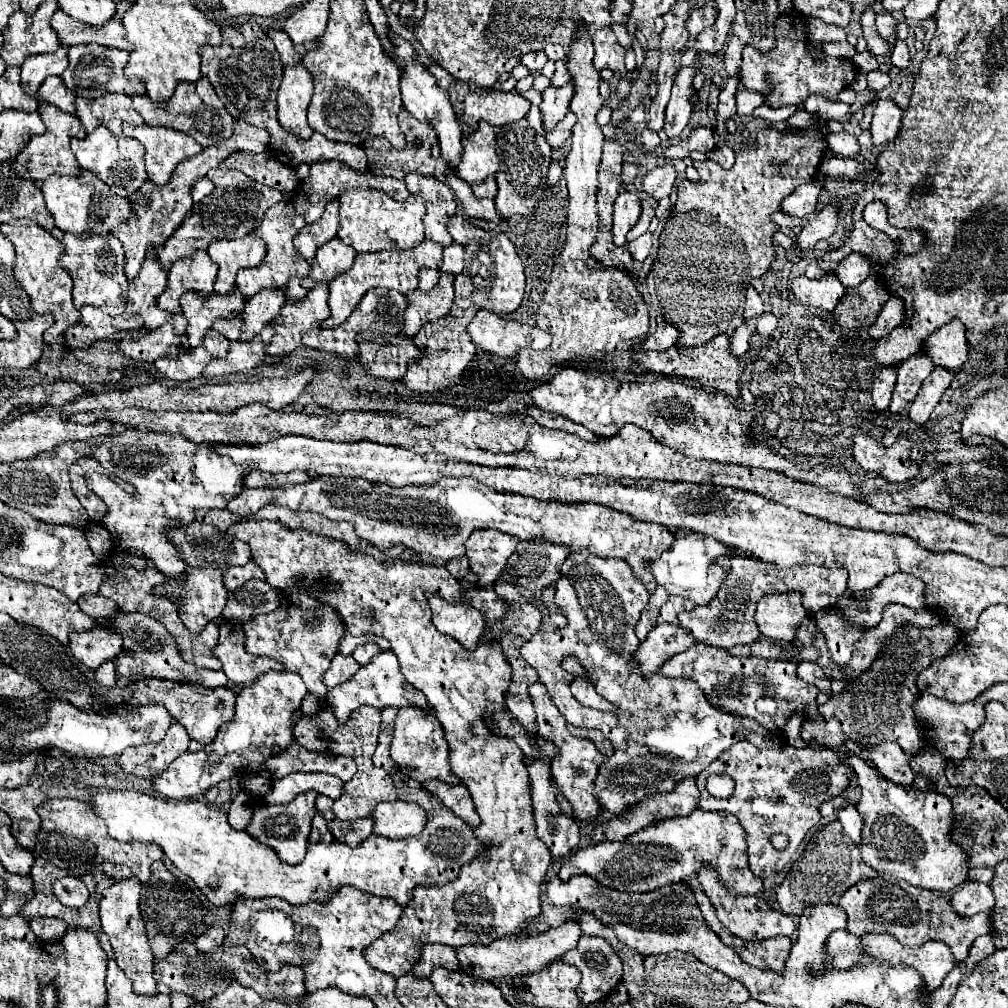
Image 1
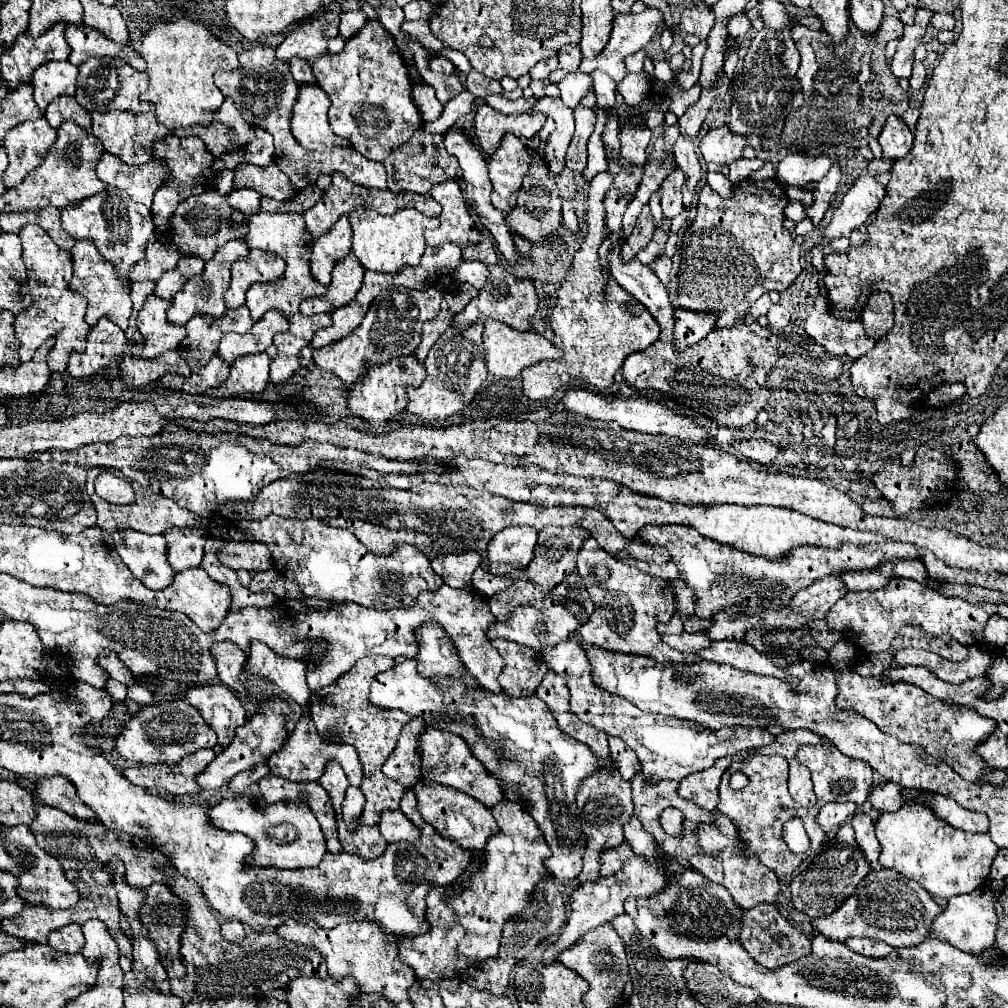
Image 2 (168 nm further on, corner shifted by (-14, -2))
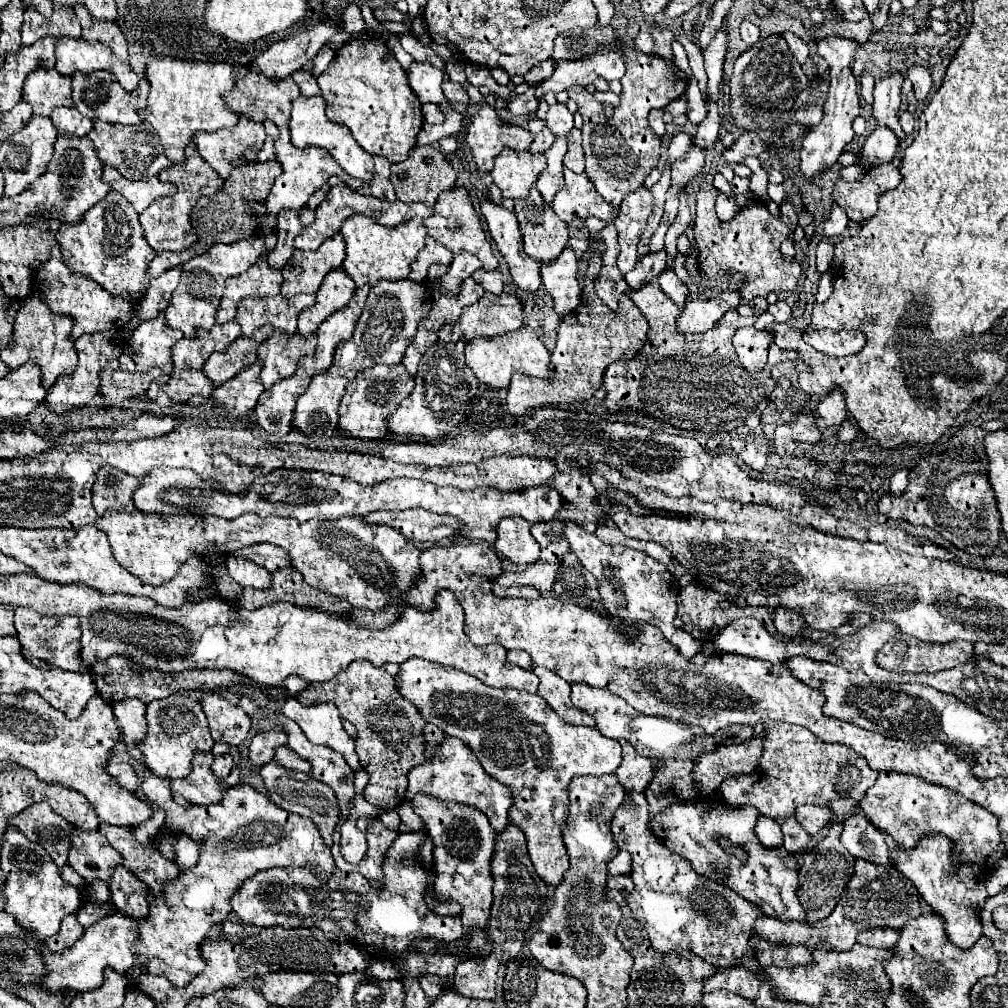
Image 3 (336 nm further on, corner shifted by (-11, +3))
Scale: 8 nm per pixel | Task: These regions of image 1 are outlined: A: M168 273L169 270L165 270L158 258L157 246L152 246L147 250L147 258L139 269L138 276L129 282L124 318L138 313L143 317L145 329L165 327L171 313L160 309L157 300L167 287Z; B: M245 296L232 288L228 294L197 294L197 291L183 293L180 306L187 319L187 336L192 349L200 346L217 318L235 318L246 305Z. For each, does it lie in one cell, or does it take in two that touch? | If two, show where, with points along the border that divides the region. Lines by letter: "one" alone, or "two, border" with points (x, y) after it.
A: one
B: one

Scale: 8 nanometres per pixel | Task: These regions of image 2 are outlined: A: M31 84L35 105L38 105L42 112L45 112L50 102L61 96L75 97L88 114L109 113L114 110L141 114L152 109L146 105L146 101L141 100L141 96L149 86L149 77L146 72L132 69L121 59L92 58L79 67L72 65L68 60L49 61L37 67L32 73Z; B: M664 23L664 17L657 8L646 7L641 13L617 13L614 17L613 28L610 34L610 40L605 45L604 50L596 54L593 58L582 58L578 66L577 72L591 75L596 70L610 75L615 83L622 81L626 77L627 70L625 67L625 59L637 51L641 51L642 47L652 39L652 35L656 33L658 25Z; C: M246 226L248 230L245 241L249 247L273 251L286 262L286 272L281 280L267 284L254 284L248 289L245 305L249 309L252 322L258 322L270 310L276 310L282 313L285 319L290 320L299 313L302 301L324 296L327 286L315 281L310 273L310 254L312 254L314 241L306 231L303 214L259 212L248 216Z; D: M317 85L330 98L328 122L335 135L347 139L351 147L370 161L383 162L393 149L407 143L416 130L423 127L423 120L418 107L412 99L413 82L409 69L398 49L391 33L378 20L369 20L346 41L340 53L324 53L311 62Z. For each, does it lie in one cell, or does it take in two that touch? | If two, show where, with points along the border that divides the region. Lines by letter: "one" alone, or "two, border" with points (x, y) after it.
A: two, border (79, 67), (76, 77), (76, 89), (72, 95)
B: one
C: one
D: one

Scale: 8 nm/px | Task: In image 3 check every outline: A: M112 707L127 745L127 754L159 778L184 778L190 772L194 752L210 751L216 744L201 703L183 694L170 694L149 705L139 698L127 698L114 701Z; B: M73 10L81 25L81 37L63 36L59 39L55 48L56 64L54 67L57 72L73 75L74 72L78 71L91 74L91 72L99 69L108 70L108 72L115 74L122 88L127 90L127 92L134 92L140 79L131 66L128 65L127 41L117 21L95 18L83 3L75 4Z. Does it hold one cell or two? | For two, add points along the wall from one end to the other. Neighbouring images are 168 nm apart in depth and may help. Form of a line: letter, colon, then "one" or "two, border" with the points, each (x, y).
A: two, border (146, 705), (145, 733), (134, 746), (142, 756), (142, 764)
B: two, border (81, 37), (91, 42), (100, 41), (106, 43), (123, 62), (127, 63)

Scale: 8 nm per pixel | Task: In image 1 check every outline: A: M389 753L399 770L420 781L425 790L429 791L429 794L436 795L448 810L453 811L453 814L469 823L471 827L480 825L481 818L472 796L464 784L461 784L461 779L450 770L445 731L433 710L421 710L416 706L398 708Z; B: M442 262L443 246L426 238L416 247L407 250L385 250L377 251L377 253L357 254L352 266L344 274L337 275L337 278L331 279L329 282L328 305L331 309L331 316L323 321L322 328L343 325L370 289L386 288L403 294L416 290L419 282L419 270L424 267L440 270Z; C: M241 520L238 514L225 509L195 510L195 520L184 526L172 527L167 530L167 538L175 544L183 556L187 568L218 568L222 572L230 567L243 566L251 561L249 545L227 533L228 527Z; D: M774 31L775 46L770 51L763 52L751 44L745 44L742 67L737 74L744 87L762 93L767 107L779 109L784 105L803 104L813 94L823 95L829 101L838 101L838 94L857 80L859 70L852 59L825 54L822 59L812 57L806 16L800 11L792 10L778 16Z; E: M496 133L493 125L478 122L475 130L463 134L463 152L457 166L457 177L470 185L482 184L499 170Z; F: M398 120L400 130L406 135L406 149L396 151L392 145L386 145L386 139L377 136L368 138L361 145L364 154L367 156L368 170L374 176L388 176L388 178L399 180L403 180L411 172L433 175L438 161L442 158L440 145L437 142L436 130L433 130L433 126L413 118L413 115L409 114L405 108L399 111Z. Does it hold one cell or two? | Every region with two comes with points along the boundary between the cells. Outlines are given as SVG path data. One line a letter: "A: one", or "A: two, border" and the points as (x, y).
A: two, border (422, 783), (427, 779), (435, 779), (451, 784), (460, 784)
B: one
C: two, border (194, 520), (208, 522), (226, 532)
D: one
E: one
F: one

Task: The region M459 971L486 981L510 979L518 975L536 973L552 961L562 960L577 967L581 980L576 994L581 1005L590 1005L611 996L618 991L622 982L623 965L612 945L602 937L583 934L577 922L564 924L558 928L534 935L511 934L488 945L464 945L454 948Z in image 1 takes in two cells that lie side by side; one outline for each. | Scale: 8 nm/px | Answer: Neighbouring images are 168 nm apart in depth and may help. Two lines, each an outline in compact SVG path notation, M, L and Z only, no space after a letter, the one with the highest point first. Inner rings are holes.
M577 922L564 924L558 928L550 928L547 931L534 935L511 934L492 942L488 945L464 945L454 948L458 959L459 971L465 975L472 975L486 981L498 981L510 979L518 975L536 973L546 967L552 961L561 960L567 951L576 947L583 932Z
M581 934L576 947L567 951L561 958L564 963L577 967L580 971L581 980L578 984L576 994L581 1005L590 1005L611 996L611 993L618 991L622 982L623 965L620 957L612 948L612 945L602 937Z

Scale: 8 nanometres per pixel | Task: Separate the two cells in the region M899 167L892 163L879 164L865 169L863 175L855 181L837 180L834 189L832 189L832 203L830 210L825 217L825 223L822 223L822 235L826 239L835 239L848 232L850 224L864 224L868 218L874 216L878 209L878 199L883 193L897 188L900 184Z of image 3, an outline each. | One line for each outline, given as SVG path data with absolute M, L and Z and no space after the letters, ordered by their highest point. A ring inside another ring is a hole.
M879 164L865 169L858 180L837 180L832 189L832 203L843 209L851 224L864 224L877 212L880 196L897 188L901 180L895 164Z
M830 203L830 210L825 217L825 223L822 223L822 235L826 239L835 239L837 236L842 236L848 232L848 226L851 224L847 214L837 206L837 204Z

